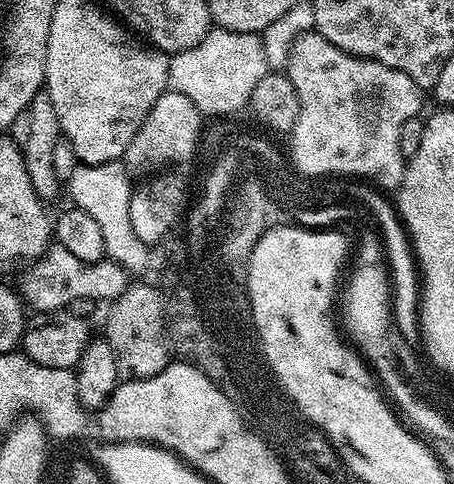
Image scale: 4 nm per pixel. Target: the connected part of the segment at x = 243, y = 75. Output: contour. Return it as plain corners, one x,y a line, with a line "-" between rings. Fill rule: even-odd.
210,28
209,34
195,47
172,54
169,59
168,88
187,95
206,118
225,117
248,106
259,79
270,72
261,41
261,33
240,33
230,29

